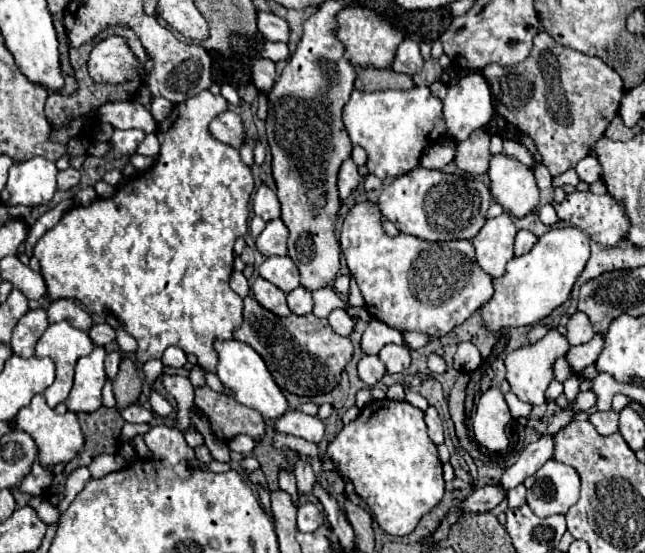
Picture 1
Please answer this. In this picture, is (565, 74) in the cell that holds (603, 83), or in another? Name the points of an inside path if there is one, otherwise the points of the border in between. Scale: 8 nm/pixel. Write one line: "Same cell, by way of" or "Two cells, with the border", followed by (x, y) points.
Same cell, by way of (578, 82)

